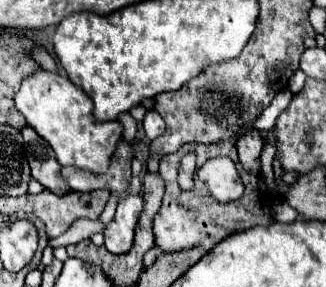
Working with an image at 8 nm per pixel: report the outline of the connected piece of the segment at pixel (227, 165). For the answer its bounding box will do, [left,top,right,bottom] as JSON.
[198,156,245,202]

